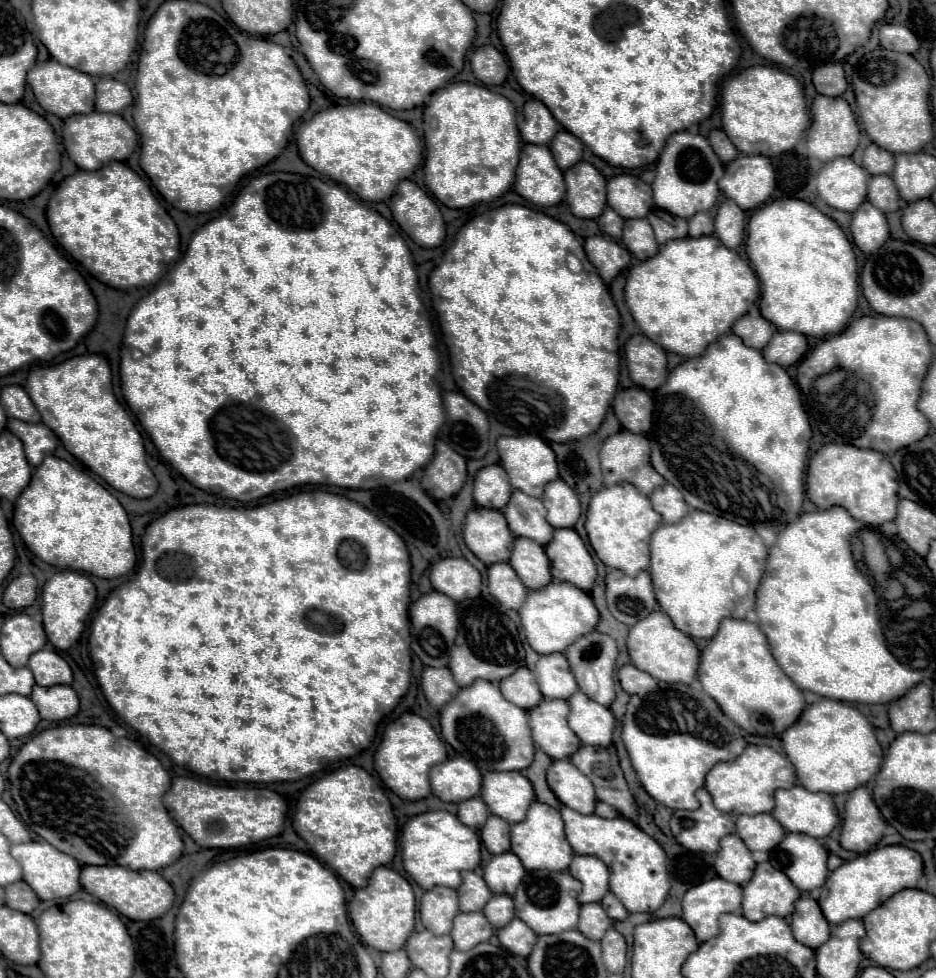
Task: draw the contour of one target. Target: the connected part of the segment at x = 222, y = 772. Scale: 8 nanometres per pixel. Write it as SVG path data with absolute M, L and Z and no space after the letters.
M302 491L296 495L290 495L286 499L278 499L260 507L242 507L242 509L234 509L234 507L216 507L216 505L186 505L186 507L178 507L174 511L168 511L166 515L162 515L160 519L152 521L146 527L146 559L144 559L144 537L142 537L142 565L136 573L134 583L124 583L118 589L114 589L106 603L100 607L98 615L92 621L92 631L88 637L88 647L90 647L90 657L94 663L94 671L96 671L96 679L98 685L102 687L102 693L108 701L108 705L132 727L136 729L140 735L144 735L152 745L156 745L162 753L166 753L176 765L184 765L186 769L190 769L196 775L208 777L208 779L222 779L222 781L244 781L244 783L274 783L274 781L298 781L306 775L312 775L314 771L318 771L320 767L320 759L330 759L330 761L338 761L338 759L348 759L354 757L356 753L360 753L362 749L366 749L374 739L377 726L380 721L385 719L398 705L398 701L404 697L404 693L410 687L410 670L412 667L411 659L411 635L409 610L410 605L410 557L408 557L408 549L402 541L402 537L390 529L384 521L380 521L374 513L370 513L366 507L362 507L356 501L350 501L342 495L334 495L328 491Z

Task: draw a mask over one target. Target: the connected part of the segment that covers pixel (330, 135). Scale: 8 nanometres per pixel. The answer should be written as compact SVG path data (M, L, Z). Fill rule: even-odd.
M374 103L336 105L318 111L298 129L300 157L318 173L346 185L362 201L386 201L398 181L408 179L422 159L422 143L410 123L400 121Z

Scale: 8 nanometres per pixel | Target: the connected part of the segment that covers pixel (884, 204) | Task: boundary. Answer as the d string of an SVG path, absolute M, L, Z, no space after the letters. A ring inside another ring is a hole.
M876 175L870 179L868 201L884 213L896 211L900 207L900 197L894 189L894 181L890 175Z

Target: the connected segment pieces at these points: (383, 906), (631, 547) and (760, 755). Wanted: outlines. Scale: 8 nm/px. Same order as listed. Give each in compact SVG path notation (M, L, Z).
M392 867L374 869L368 885L364 889L356 889L348 915L360 939L376 949L376 951L398 951L404 947L406 937L414 931L414 915L416 915L416 899L410 883L398 875Z
M612 485L604 487L598 493L592 495L588 513L586 513L586 523L584 529L588 533L588 541L592 549L596 551L598 559L612 569L620 569L626 575L634 577L640 571L646 571L650 565L650 553L648 553L648 543L650 543L650 533L660 525L660 515L652 509L650 499L634 485Z
M746 745L744 753L726 763L718 763L706 775L706 791L712 795L714 805L724 813L734 815L756 815L756 813L770 813L774 809L774 791L776 789L790 789L798 783L794 765L788 757L776 753L772 747L766 745Z

